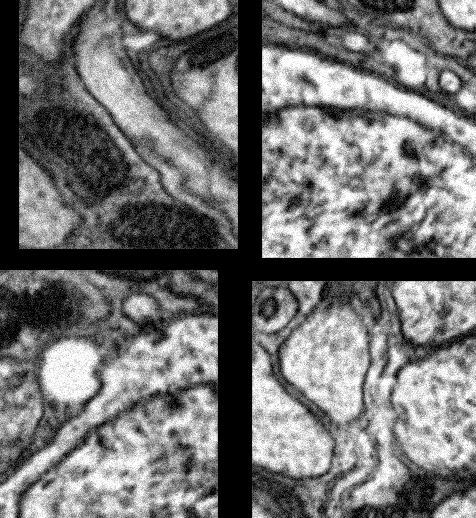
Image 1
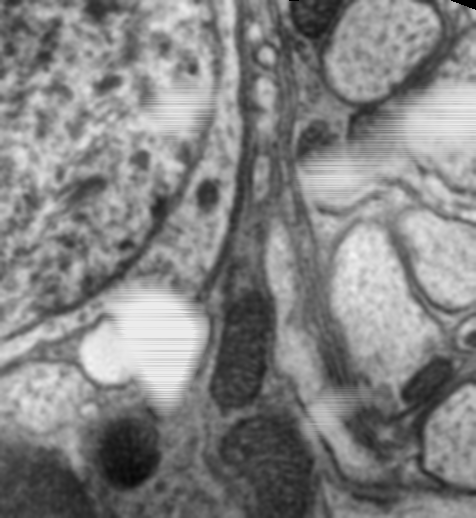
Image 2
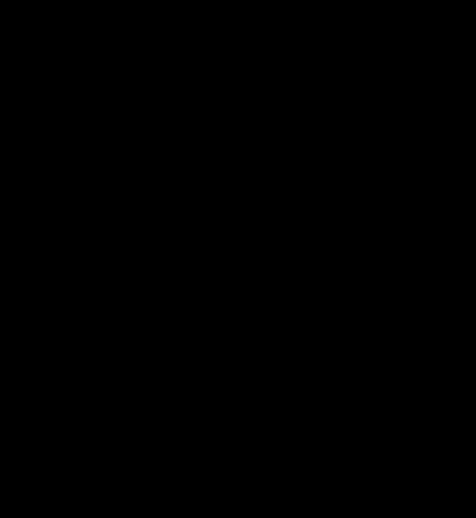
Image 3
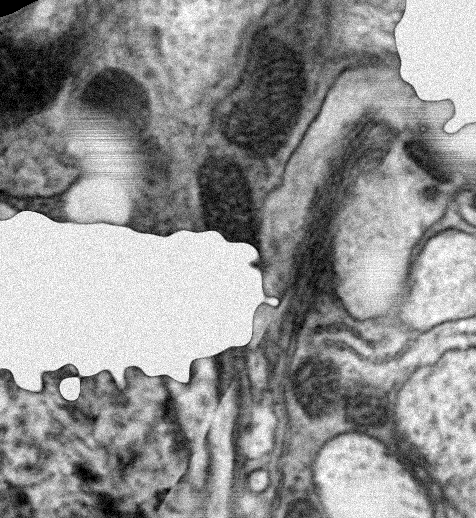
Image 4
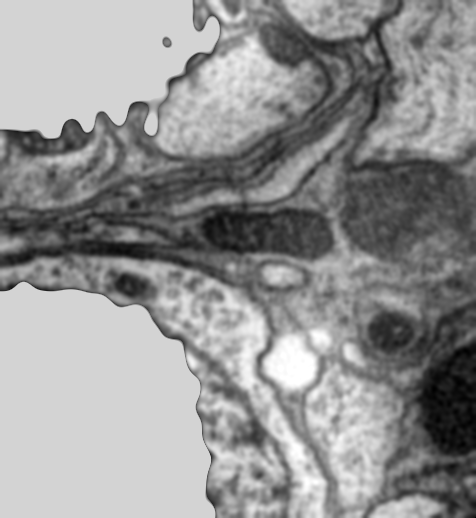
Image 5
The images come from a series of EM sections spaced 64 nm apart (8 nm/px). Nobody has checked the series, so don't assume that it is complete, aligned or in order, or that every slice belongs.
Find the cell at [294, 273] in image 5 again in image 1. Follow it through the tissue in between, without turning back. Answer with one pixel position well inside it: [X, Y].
[145, 309]

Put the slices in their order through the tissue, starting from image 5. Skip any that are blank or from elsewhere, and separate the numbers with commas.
5, 2, 4, 1

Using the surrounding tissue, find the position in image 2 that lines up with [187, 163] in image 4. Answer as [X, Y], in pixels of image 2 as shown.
[201, 398]

